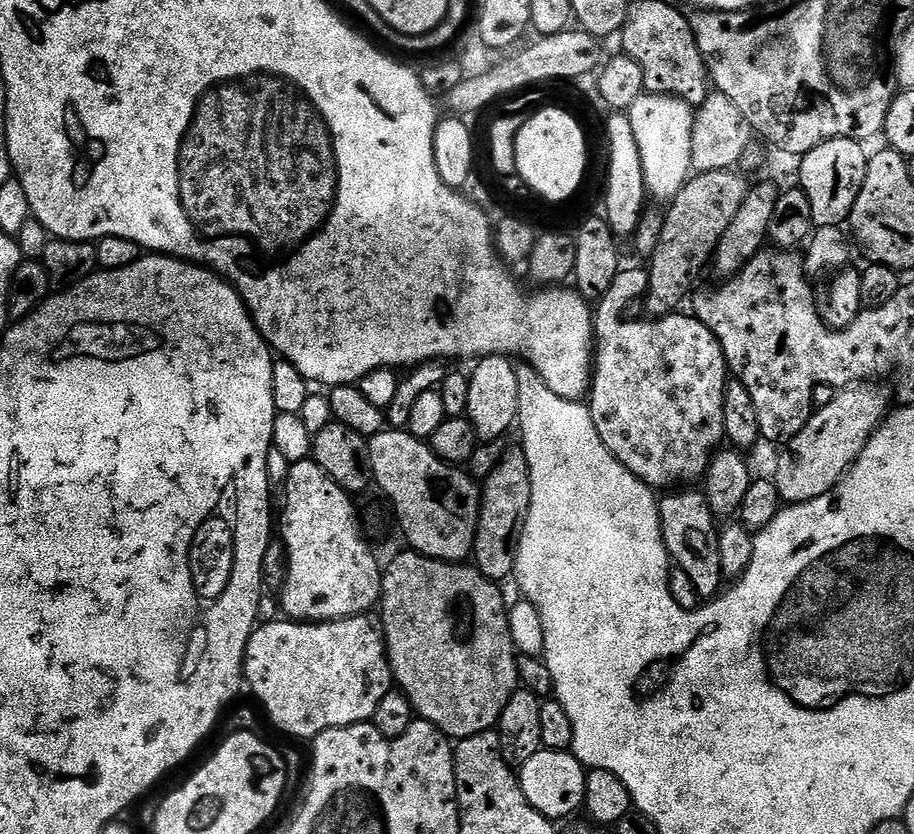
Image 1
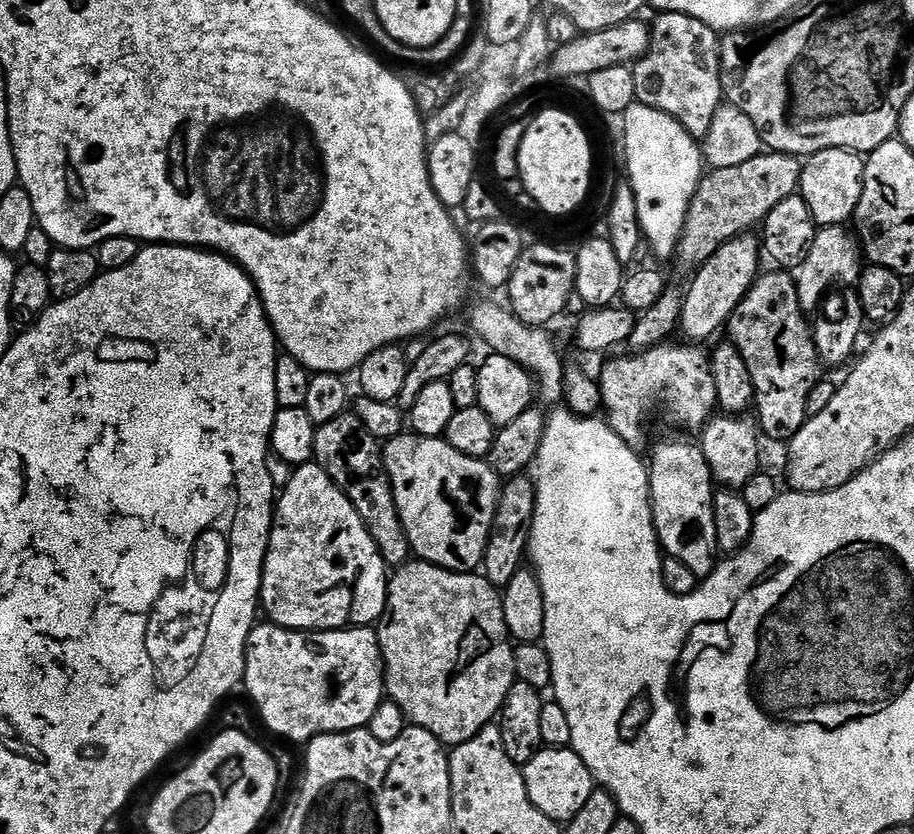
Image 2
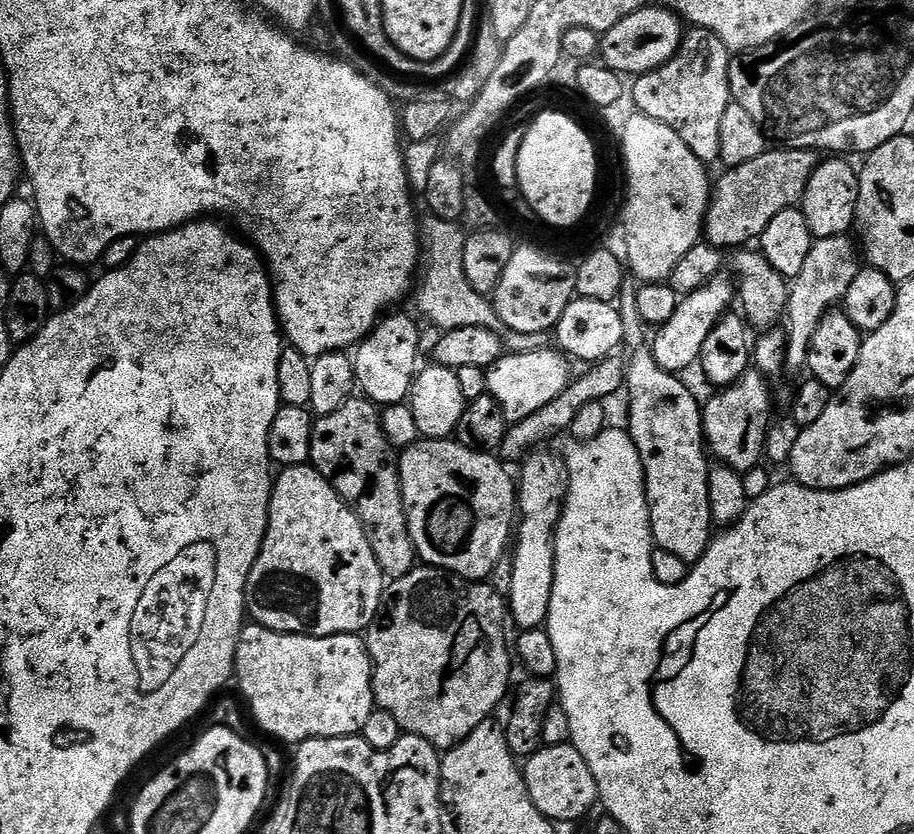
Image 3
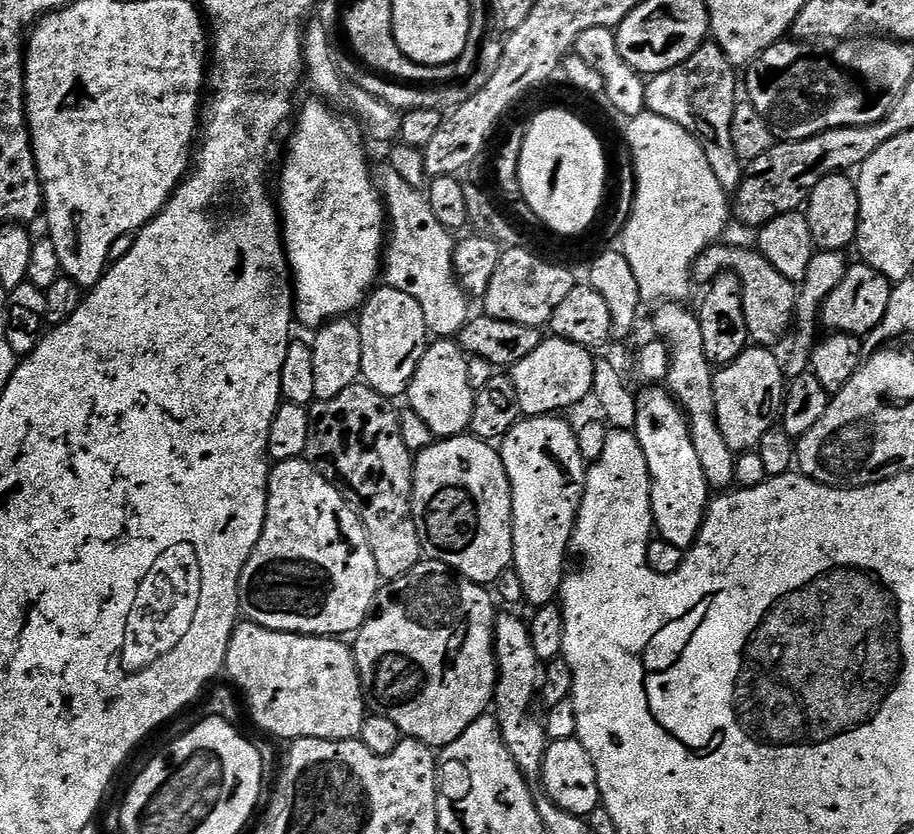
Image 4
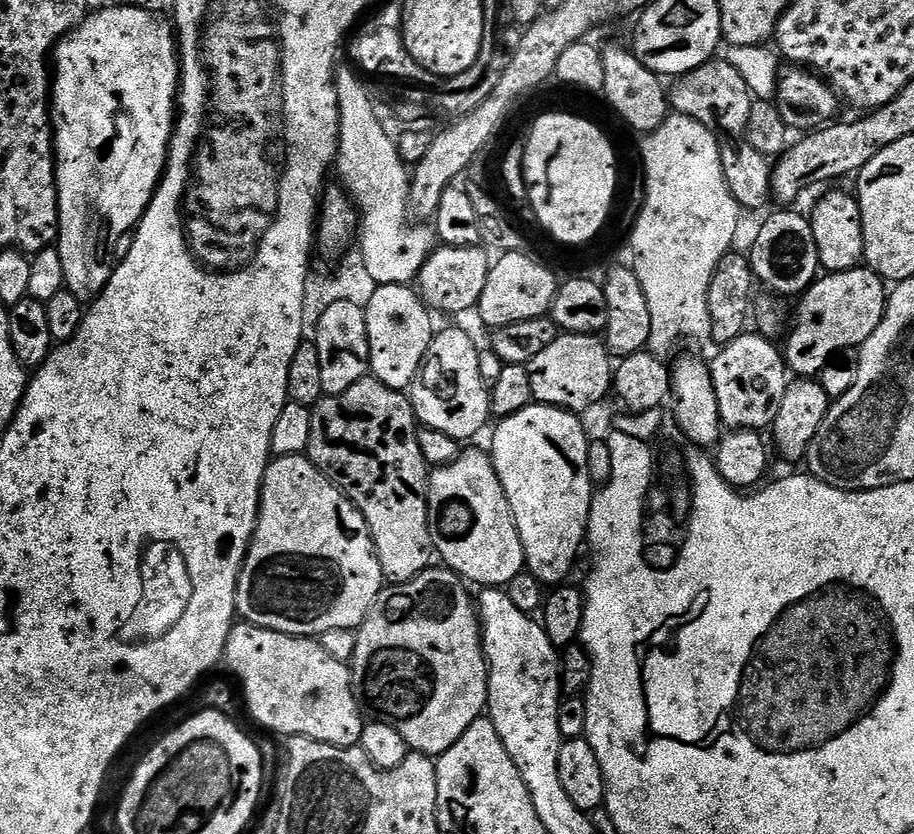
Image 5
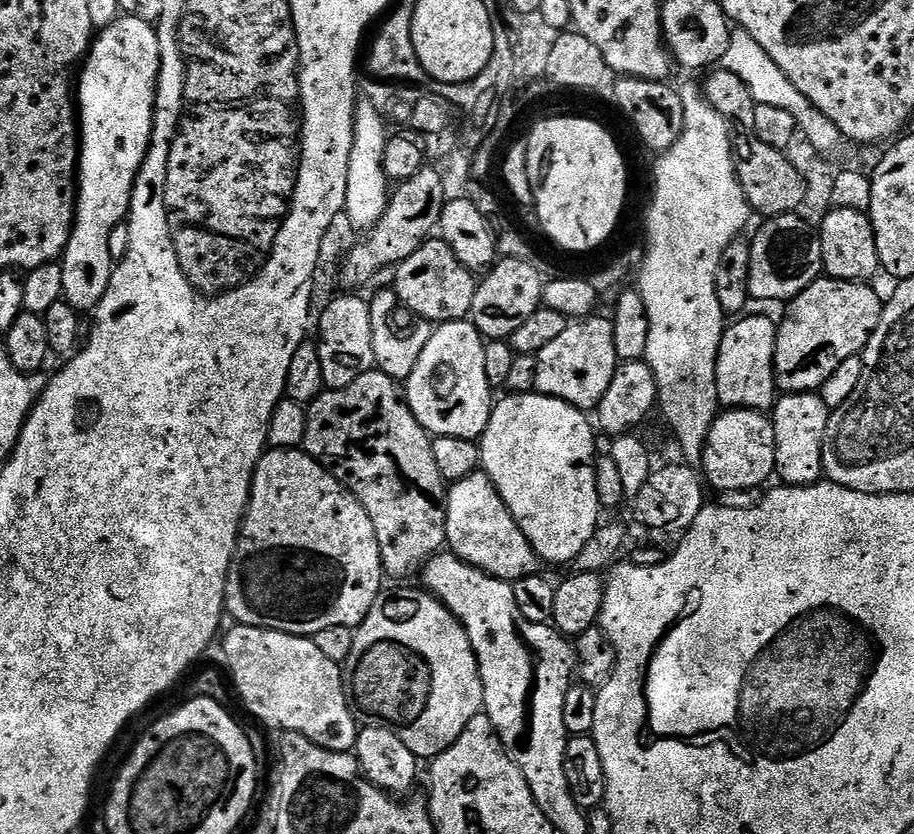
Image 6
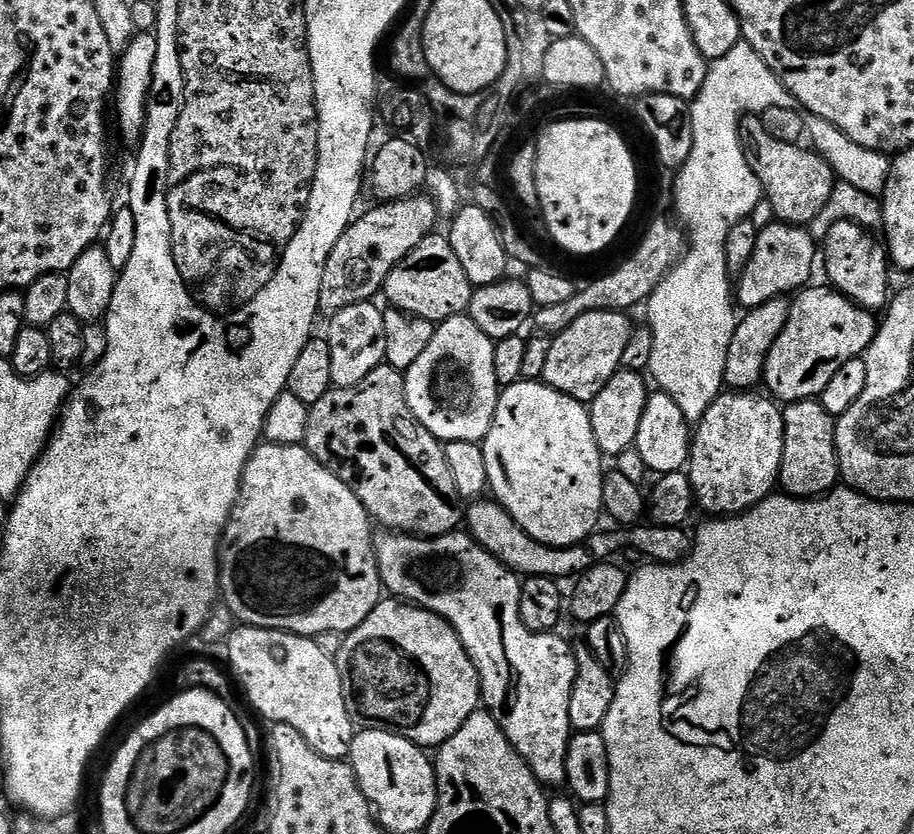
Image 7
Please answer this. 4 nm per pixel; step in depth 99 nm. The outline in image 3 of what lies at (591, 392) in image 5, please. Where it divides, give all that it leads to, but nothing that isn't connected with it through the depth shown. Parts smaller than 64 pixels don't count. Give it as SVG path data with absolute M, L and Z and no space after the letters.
M552 346L534 348L530 352L509 351L486 369L488 395L502 406L509 425L517 424L522 418L530 418L530 414L538 414L546 402L554 402L558 394L568 389L568 364L569 357Z

